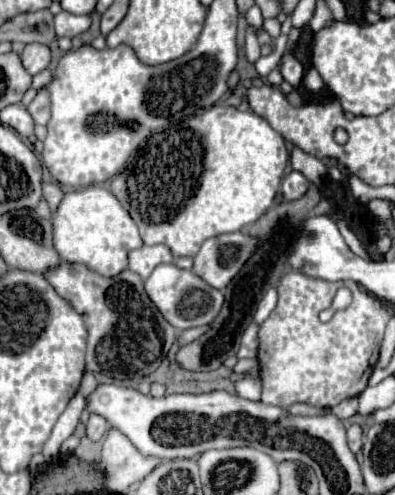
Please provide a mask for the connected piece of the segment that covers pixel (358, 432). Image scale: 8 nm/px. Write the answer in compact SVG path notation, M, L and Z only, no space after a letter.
M351 425L347 429L347 441L349 441L349 449L353 453L357 453L361 449L361 445L363 445L363 429L361 429L361 425Z

